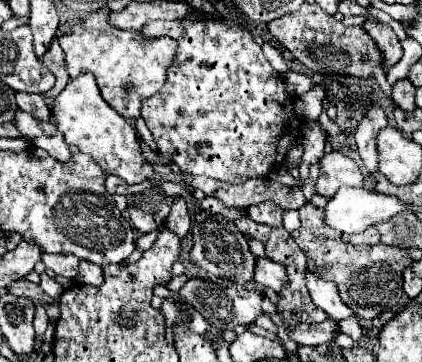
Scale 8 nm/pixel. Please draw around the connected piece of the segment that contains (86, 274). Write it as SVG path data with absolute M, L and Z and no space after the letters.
M81 260L77 282L81 284L91 284L91 286L101 286L103 284L103 270L97 264Z

